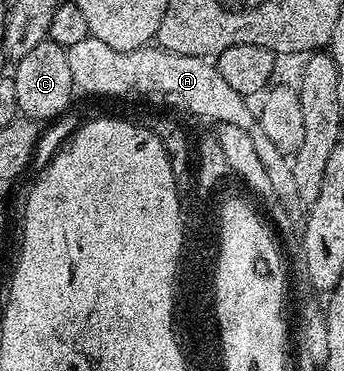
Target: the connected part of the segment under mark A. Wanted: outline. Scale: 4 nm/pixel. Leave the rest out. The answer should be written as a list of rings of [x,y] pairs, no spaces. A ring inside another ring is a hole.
[[[91,36],[73,44],[67,51],[72,81],[80,92],[99,97],[159,97],[169,107],[197,117],[211,116],[218,124],[246,119],[253,113],[250,104],[224,82],[216,64],[208,58],[179,55],[158,45],[131,52],[115,51],[103,40]]]

